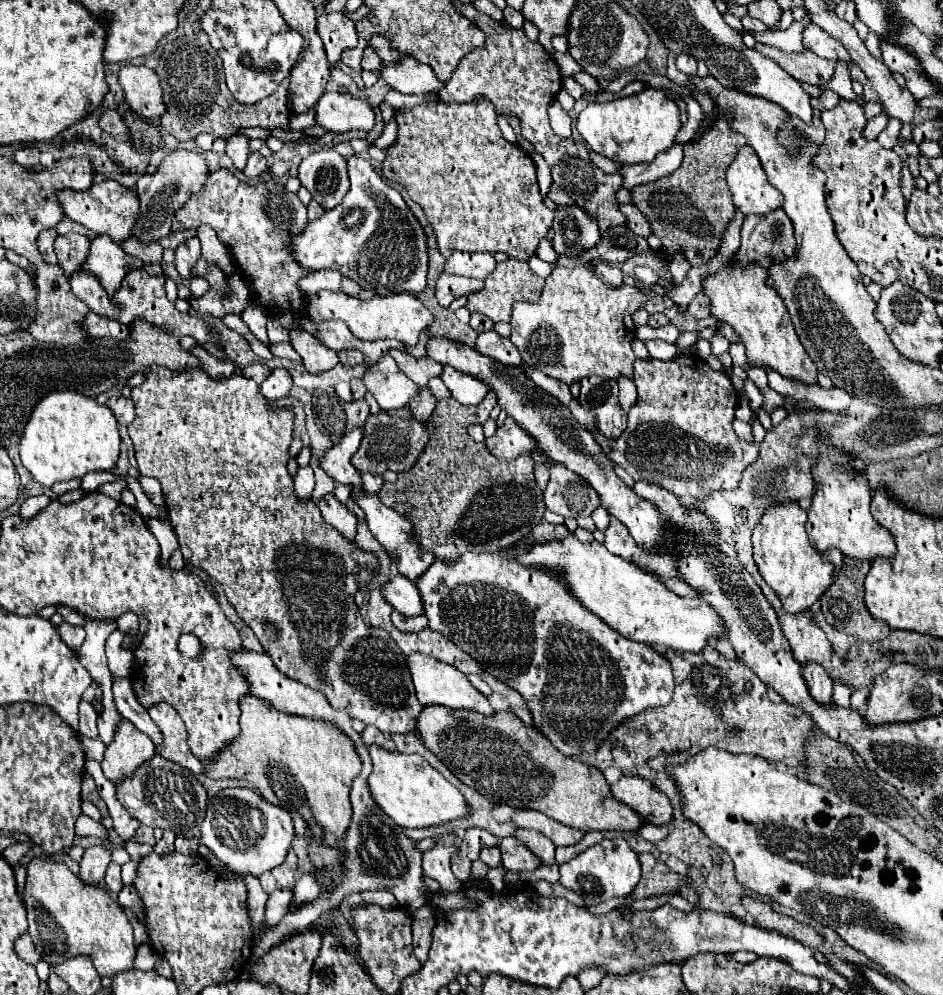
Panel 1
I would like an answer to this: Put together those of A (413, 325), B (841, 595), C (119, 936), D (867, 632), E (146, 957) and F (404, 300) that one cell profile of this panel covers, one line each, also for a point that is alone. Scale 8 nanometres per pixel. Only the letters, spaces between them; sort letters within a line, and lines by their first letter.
A F
B D
C
E

